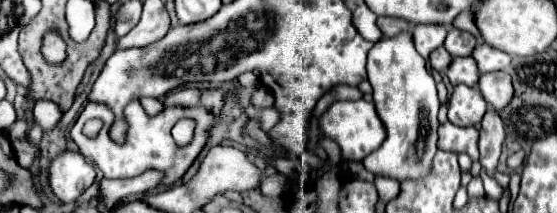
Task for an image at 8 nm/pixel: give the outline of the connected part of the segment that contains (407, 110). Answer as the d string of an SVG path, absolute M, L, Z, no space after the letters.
M402 31L398 37L382 37L368 55L368 81L374 89L374 105L382 119L388 137L368 157L362 159L366 171L374 175L394 177L398 181L418 179L430 171L432 157L438 141L438 95L436 83L426 69L424 57L414 49L410 31Z

